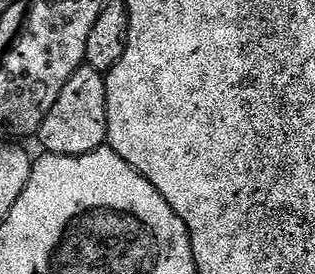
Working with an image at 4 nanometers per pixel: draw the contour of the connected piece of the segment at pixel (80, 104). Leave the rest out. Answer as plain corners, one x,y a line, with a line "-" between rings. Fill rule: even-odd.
86,63
77,71
73,71
73,79
61,87
61,95
57,95
57,103
45,115
45,123
41,123
37,141
43,144
43,153
65,155
78,159
81,155
89,155
93,151
107,145
107,78

